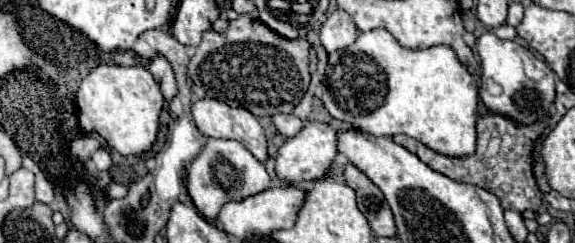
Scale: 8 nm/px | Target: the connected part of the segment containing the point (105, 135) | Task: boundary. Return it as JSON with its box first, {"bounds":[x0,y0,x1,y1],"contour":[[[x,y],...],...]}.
{"bounds":[76,63,166,155],"contour":[[[100,63],[90,71],[76,93],[78,109],[82,109],[82,129],[88,135],[96,135],[104,147],[112,147],[122,155],[140,155],[152,149],[158,131],[160,111],[166,101],[158,83],[152,79],[146,67],[120,67]]]}

